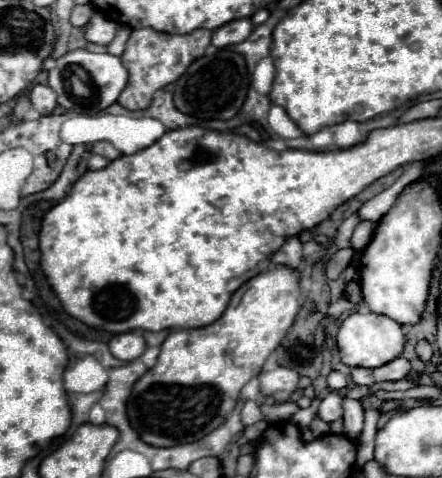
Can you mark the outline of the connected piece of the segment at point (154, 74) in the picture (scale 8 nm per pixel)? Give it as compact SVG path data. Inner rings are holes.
M152 27L134 29L126 41L126 49L122 53L122 63L128 69L128 85L118 97L118 103L130 111L142 111L148 109L152 103L154 91L166 87L168 83L174 83L186 67L204 55L206 47L210 45L212 31L208 29L196 29L188 35L170 35L154 31Z

